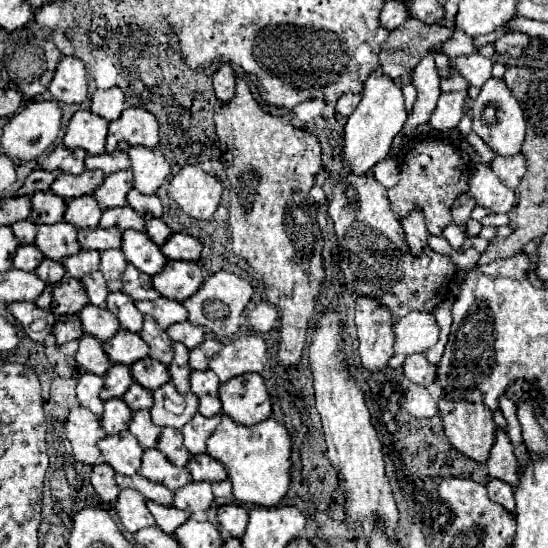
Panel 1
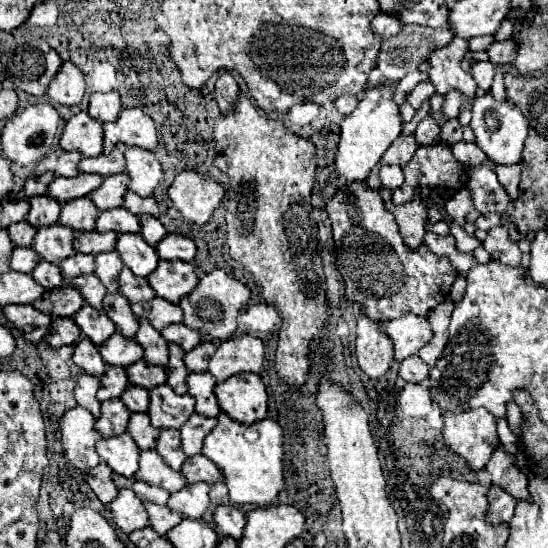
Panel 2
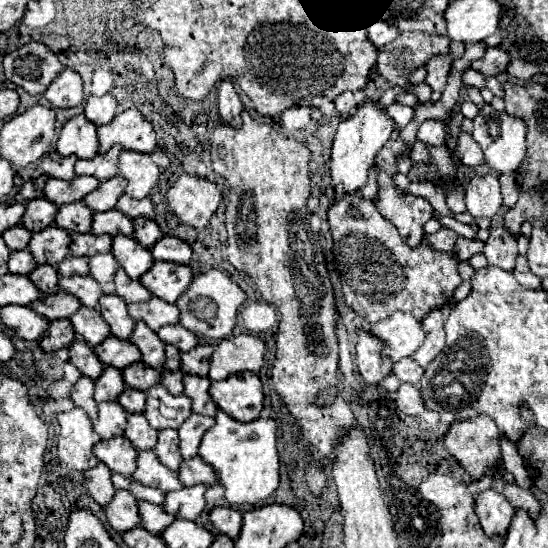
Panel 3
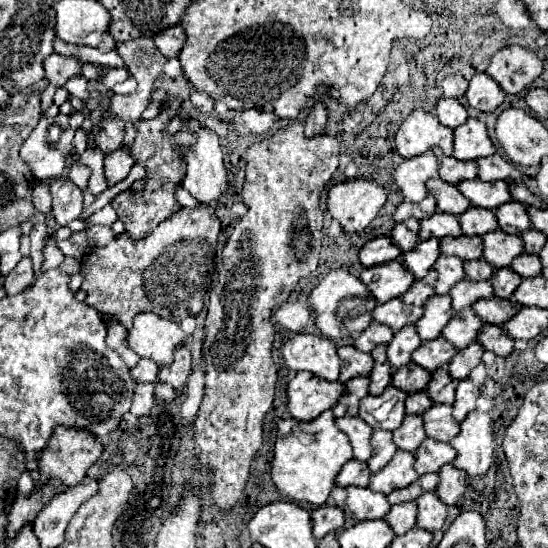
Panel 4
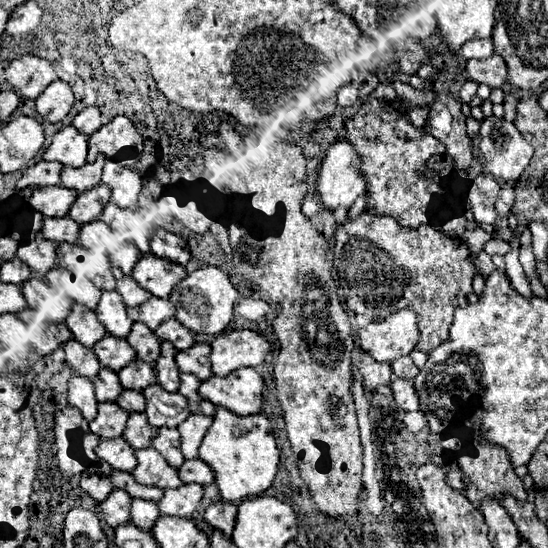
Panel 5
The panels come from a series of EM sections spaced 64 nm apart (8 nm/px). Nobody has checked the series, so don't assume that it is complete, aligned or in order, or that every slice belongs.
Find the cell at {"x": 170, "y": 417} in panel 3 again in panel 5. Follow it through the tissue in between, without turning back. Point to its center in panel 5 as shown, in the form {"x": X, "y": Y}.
{"x": 164, "y": 409}

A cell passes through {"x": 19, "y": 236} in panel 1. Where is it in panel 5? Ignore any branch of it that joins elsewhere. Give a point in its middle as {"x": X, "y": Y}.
{"x": 7, "y": 248}

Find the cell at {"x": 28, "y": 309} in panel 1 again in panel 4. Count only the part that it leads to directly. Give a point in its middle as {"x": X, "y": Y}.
{"x": 528, "y": 324}

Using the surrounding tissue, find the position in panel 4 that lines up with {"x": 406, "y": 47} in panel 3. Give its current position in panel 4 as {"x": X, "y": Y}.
{"x": 141, "y": 47}

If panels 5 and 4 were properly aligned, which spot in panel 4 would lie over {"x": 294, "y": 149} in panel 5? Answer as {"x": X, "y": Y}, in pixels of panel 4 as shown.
{"x": 258, "y": 154}

